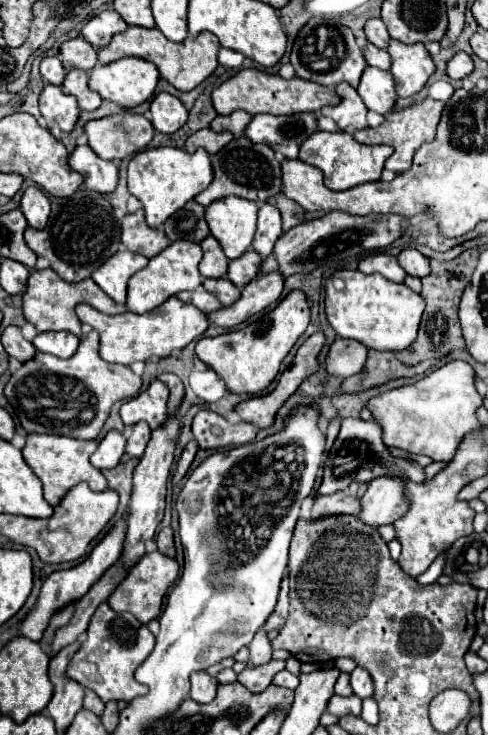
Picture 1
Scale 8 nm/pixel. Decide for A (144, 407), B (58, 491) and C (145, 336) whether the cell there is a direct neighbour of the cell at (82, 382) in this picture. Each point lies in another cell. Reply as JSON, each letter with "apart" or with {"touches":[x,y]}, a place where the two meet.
{"A":{"touches":[132,397]},"B":{"touches":[62,435]},"C":{"touches":[99,352]}}

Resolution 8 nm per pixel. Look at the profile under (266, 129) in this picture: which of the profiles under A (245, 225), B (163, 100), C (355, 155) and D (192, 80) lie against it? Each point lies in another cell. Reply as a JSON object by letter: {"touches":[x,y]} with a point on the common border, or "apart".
{"A":"apart","B":"apart","C":{"touches":[303,142]},"D":"apart"}

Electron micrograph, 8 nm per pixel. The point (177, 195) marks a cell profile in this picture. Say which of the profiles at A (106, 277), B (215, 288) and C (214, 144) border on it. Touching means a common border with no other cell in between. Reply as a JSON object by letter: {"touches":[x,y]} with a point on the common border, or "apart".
{"A":"apart","B":"apart","C":{"touches":[196,149]}}

